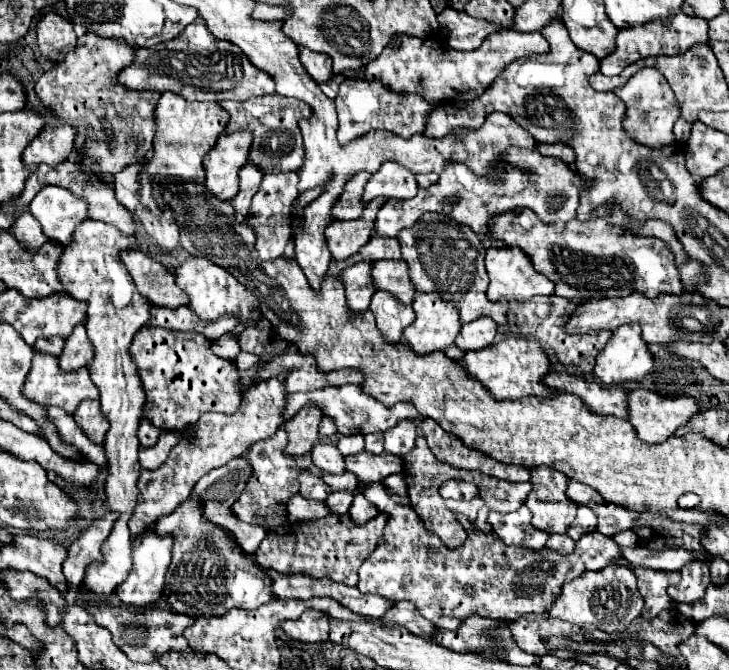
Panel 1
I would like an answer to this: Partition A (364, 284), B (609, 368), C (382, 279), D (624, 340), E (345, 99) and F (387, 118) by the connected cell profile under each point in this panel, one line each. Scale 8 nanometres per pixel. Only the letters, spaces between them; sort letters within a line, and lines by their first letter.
A
B D
C
E F

